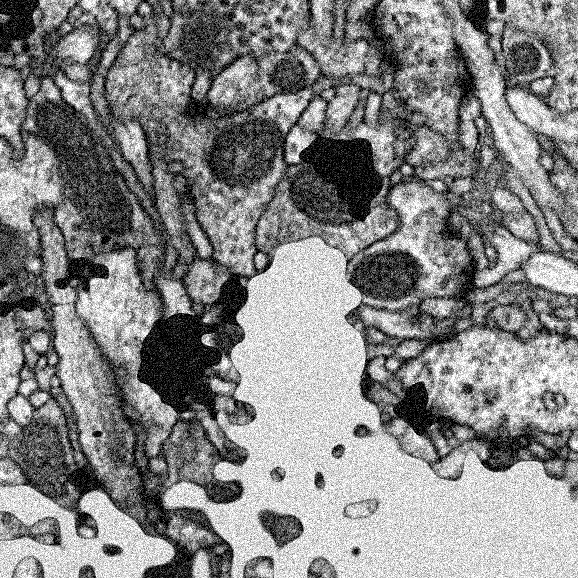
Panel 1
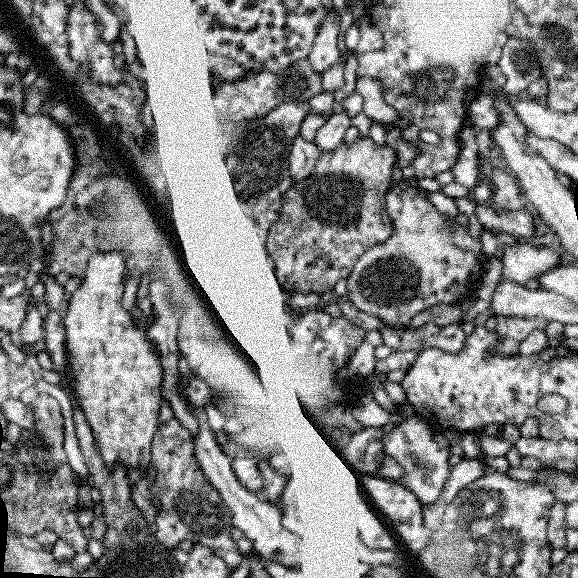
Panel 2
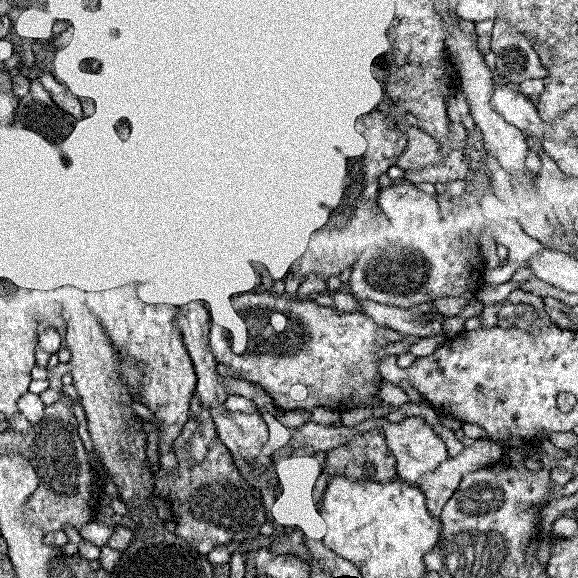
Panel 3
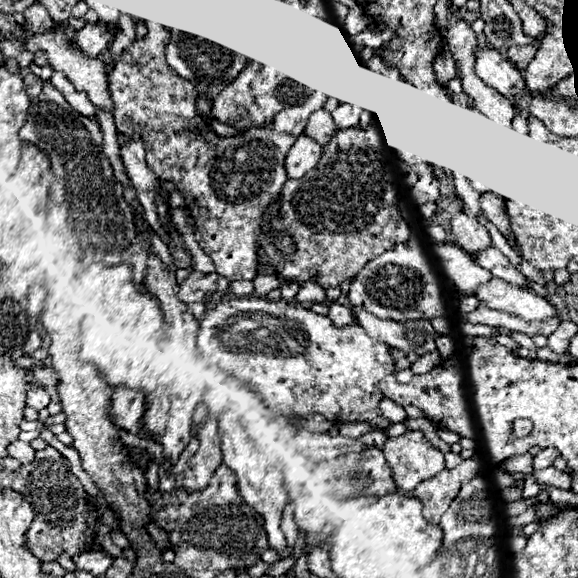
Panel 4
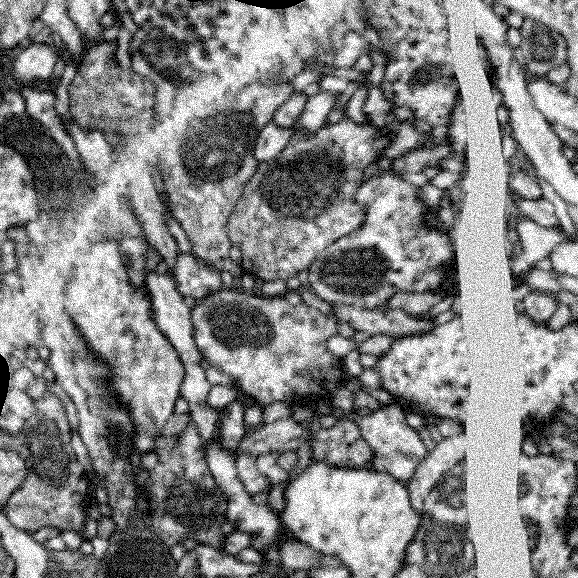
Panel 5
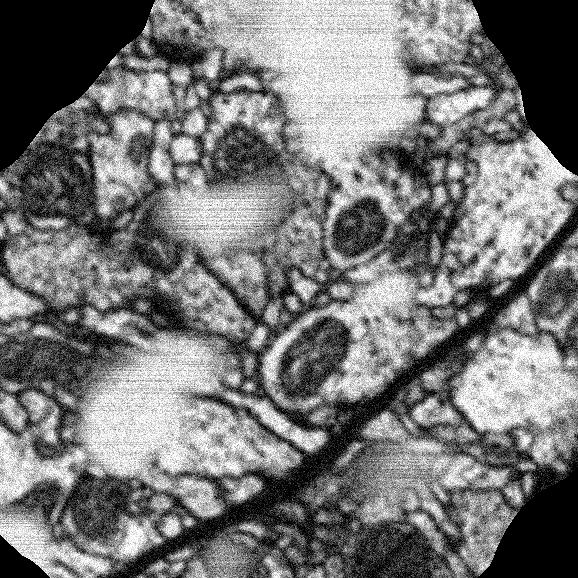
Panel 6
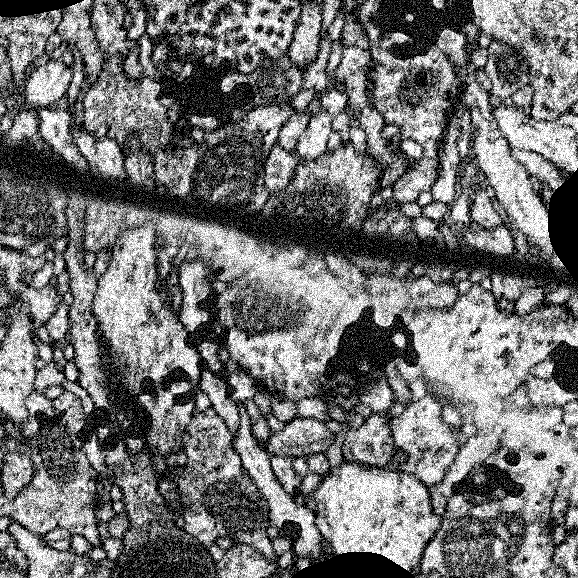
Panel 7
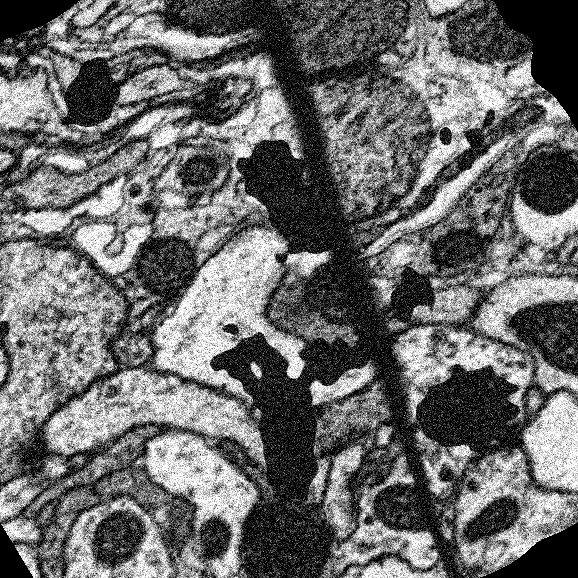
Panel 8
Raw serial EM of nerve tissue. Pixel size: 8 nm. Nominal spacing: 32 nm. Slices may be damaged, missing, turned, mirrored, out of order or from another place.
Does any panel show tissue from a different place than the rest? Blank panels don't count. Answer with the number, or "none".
8

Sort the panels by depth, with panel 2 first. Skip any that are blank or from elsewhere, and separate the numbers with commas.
2, 7, 5, 1, 3, 4, 6

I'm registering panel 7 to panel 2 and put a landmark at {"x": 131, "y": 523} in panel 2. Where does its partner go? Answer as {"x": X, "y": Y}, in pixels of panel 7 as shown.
{"x": 155, "y": 518}

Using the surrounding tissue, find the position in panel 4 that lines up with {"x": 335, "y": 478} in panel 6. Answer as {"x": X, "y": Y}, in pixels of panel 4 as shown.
{"x": 189, "y": 511}

